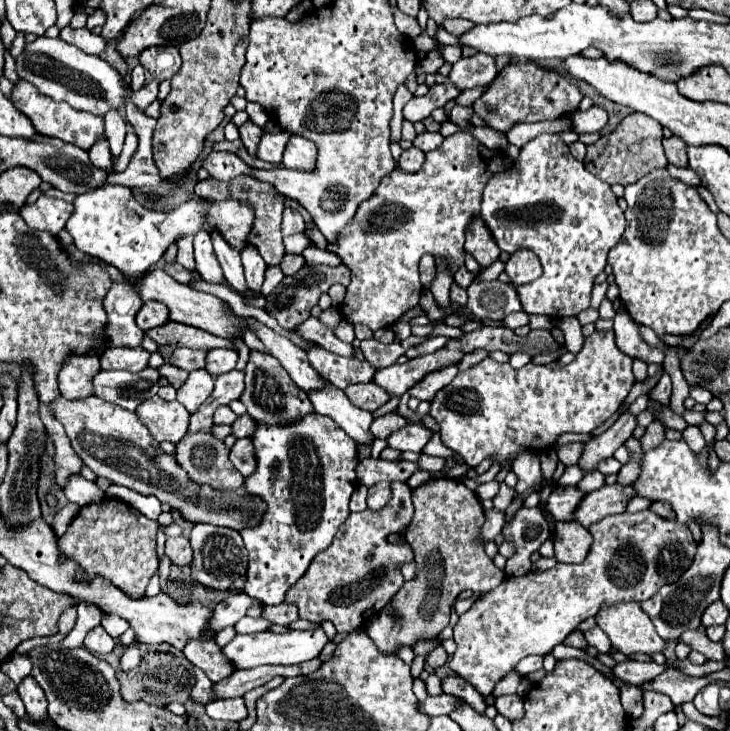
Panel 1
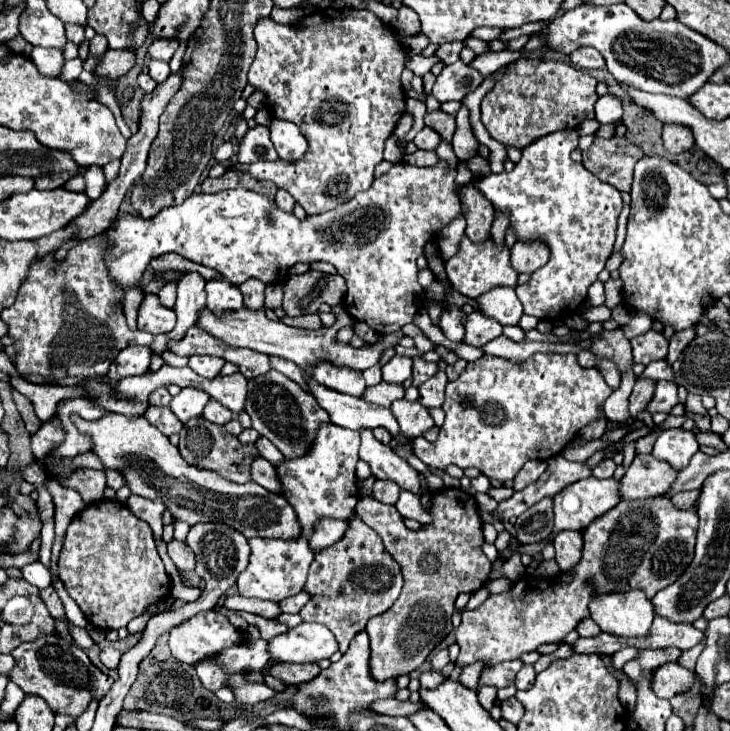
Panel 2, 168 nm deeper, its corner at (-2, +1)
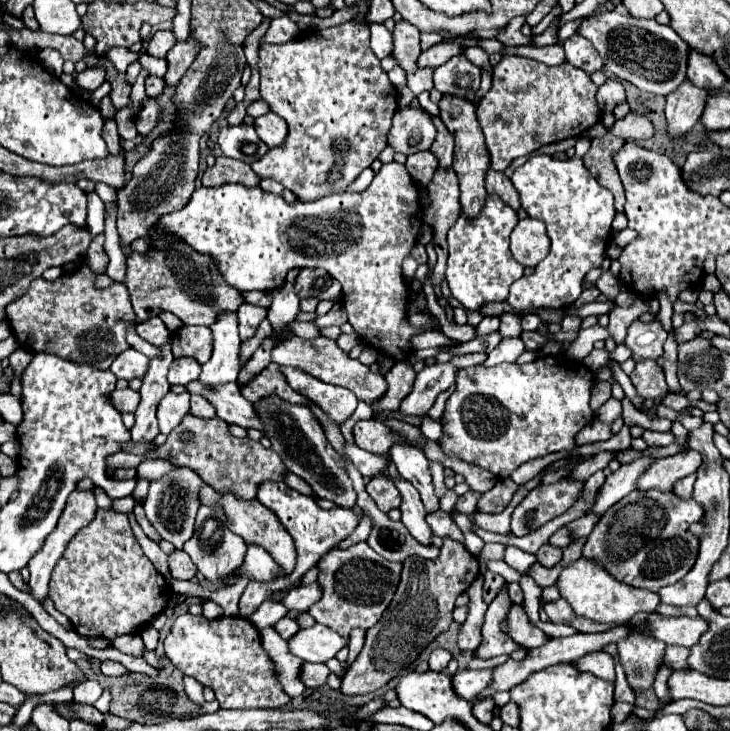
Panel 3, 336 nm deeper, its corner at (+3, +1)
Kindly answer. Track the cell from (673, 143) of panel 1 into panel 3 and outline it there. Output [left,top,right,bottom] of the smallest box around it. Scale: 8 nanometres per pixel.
[666,80,708,140]

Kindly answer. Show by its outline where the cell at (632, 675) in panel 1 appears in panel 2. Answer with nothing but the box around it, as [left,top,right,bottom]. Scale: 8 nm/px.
[651,662,695,700]

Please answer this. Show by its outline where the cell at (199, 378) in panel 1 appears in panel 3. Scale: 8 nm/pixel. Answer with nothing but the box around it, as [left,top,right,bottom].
[158,392,190,434]

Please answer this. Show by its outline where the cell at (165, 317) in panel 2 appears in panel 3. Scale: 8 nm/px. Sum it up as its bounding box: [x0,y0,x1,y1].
[136,318,170,346]

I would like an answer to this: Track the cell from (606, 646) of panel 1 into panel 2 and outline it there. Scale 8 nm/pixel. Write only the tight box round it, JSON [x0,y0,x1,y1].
[575,616,601,636]

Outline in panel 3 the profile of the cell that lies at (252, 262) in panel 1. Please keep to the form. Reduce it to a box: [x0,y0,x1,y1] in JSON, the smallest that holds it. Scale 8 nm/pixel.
[238,302,266,340]

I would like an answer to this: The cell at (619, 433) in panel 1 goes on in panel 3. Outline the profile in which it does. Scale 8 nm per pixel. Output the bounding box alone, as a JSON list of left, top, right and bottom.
[630,360,670,400]

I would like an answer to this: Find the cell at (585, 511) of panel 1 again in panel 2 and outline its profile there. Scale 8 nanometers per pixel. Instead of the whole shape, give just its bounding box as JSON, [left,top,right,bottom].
[621,454,677,500]

